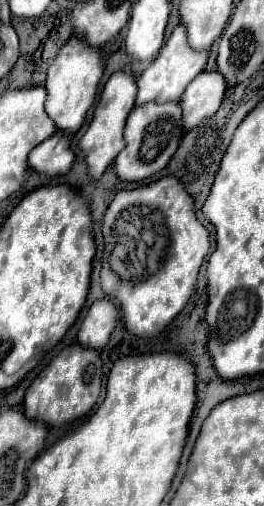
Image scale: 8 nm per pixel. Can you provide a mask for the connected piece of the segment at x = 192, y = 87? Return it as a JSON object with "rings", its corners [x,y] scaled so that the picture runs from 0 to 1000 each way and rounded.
{"rings":[[[826,142],[750,146],[689,186],[689,249],[705,257],[742,253],[765,237],[795,233],[826,213],[856,182],[856,162]]]}

